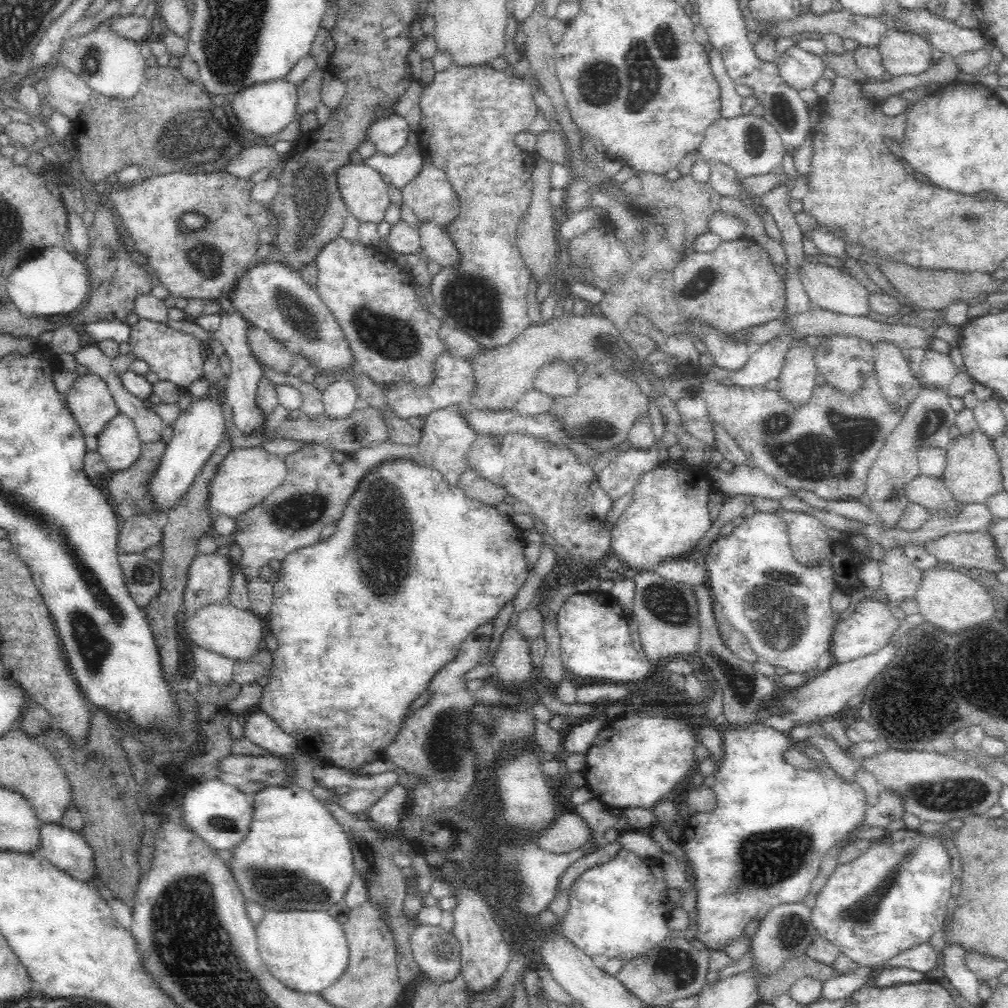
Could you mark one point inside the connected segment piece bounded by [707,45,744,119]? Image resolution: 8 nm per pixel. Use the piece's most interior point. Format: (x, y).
(731, 103)

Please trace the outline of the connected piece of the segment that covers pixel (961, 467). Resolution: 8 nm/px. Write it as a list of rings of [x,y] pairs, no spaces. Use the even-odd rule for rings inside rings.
[[[980,429],[958,436],[946,446],[946,464],[942,479],[953,497],[965,504],[984,503],[987,498],[1002,491],[1000,459],[995,451],[993,439]]]

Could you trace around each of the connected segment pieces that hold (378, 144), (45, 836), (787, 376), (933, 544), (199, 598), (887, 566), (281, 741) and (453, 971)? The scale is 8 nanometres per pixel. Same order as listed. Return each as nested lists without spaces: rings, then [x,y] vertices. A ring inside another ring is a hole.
[[[392,114],[373,124],[366,141],[375,145],[377,153],[392,156],[406,146],[410,132],[406,118]]]
[[[41,824],[40,836],[40,851],[39,854],[46,860],[50,861],[54,866],[66,874],[77,878],[81,881],[89,882],[92,878],[97,877],[97,868],[94,864],[94,853],[90,845],[83,838],[80,831],[72,831],[61,824]]]
[[[806,336],[802,338],[794,339],[790,350],[786,354],[786,358],[781,368],[781,373],[777,376],[778,386],[777,393],[782,401],[787,402],[791,406],[804,406],[806,402],[809,402],[812,396],[812,390],[814,390],[814,379],[817,375],[815,370],[814,351],[802,341]]]
[[[988,531],[951,532],[928,542],[926,551],[954,568],[982,569],[997,573],[1005,569],[994,537]]]
[[[199,554],[189,569],[182,609],[194,614],[208,603],[230,603],[231,565],[229,557]]]
[[[893,546],[884,550],[882,560],[878,561],[880,573],[882,574],[881,590],[888,595],[888,603],[899,606],[906,598],[915,598],[918,583],[922,580],[922,570],[919,570],[905,556],[904,546]]]
[[[253,708],[250,713],[241,717],[240,720],[243,718],[245,722],[242,726],[242,733],[244,733],[244,737],[252,741],[254,744],[270,751],[270,754],[288,758],[298,752],[298,750],[295,749],[294,738],[291,738],[289,734],[283,732],[283,730],[279,728],[279,726],[267,716],[267,714],[265,714],[265,712],[261,712],[261,710]]]
[[[417,923],[411,949],[422,972],[436,984],[450,982],[461,972],[460,941],[452,931]]]

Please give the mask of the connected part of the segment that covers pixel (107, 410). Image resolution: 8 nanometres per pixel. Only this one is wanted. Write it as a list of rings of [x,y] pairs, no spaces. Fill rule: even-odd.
[[[92,373],[78,376],[66,401],[84,436],[100,434],[119,412],[106,381]]]

